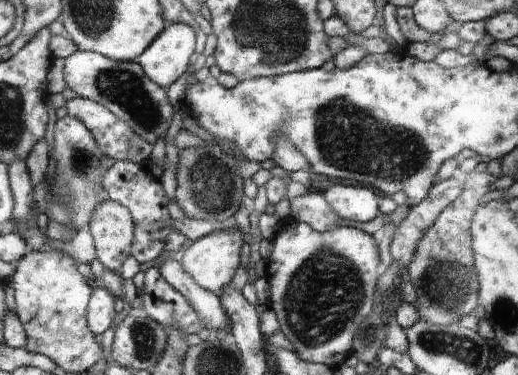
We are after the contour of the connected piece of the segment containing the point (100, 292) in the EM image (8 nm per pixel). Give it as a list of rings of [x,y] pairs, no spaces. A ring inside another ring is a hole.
[[[97,285],[93,290],[92,301],[89,302],[88,322],[92,332],[101,335],[107,331],[115,317],[115,297],[107,288]]]

